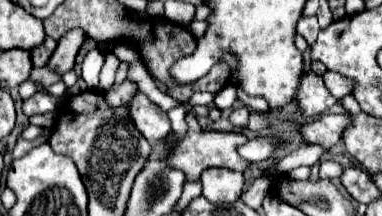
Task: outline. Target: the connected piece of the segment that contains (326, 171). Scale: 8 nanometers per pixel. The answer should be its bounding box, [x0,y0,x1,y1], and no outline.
[319,160,341,178]

